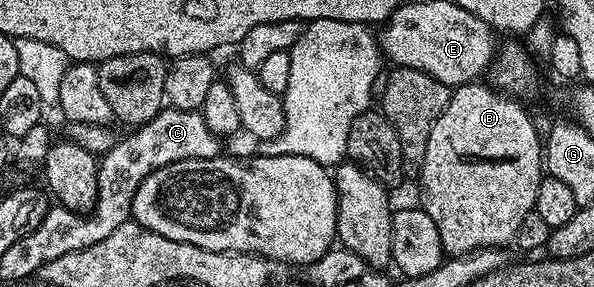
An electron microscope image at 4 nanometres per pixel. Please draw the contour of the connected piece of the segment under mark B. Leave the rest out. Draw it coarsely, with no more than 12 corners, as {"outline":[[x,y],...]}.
{"outline":[[461,85],[425,147],[443,250],[514,242],[545,145],[526,104]]}

